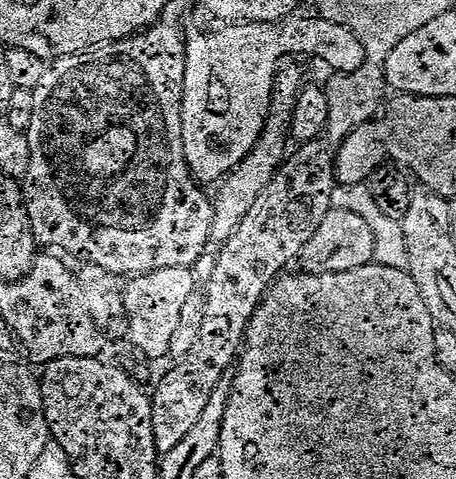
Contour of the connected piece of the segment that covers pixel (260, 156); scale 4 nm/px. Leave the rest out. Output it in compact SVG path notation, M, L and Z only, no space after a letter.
M282 67L277 70L277 78L273 84L273 101L269 105L269 115L265 118L265 130L255 147L241 160L240 164L218 186L218 193L213 197L213 213L210 242L215 245L224 244L238 229L239 223L247 215L259 195L266 189L267 184L277 173L284 161L290 140L290 121L293 108L296 107L297 97L303 92L301 73L297 69Z

